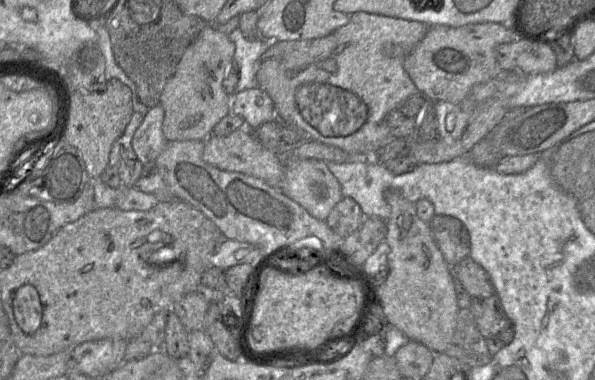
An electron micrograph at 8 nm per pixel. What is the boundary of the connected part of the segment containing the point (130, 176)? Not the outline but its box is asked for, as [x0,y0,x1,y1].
[109,111,144,187]

